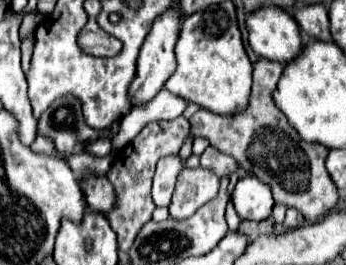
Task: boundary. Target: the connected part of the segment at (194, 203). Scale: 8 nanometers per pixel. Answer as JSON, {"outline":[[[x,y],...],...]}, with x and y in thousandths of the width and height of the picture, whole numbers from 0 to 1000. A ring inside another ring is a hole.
{"outline":[[[535,630],[512,668],[500,751],[488,774],[494,819],[500,826],[552,819],[581,774],[621,751],[627,721],[633,721],[633,668],[610,638]]]}

